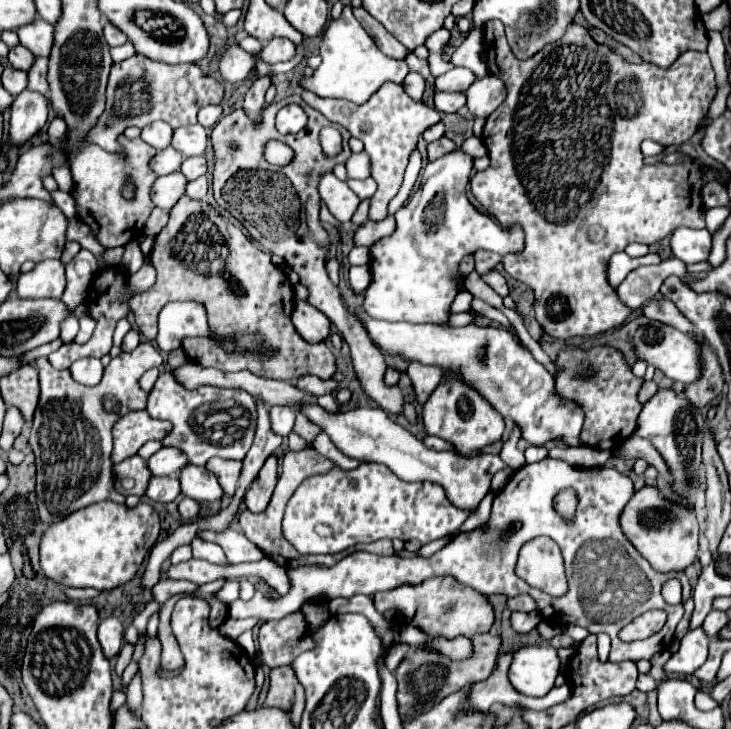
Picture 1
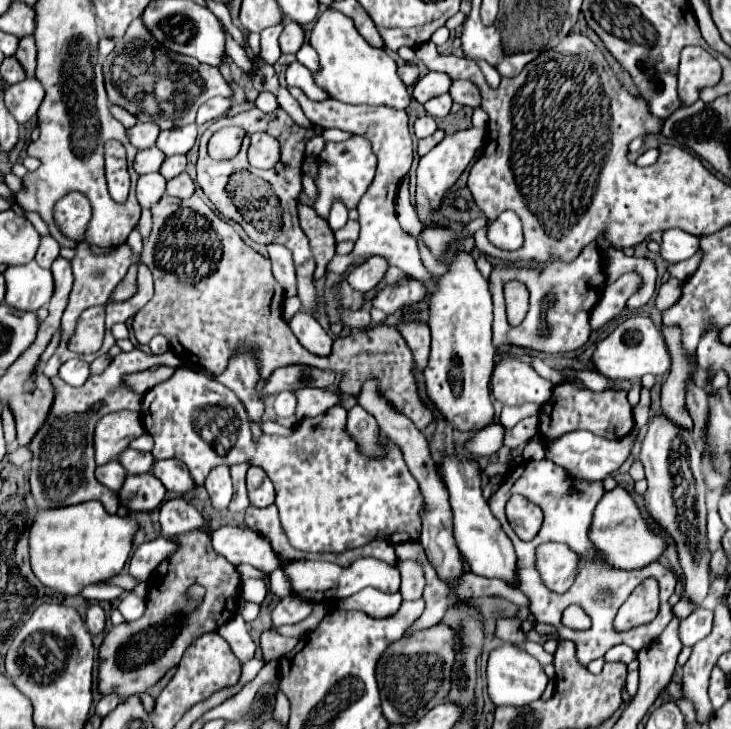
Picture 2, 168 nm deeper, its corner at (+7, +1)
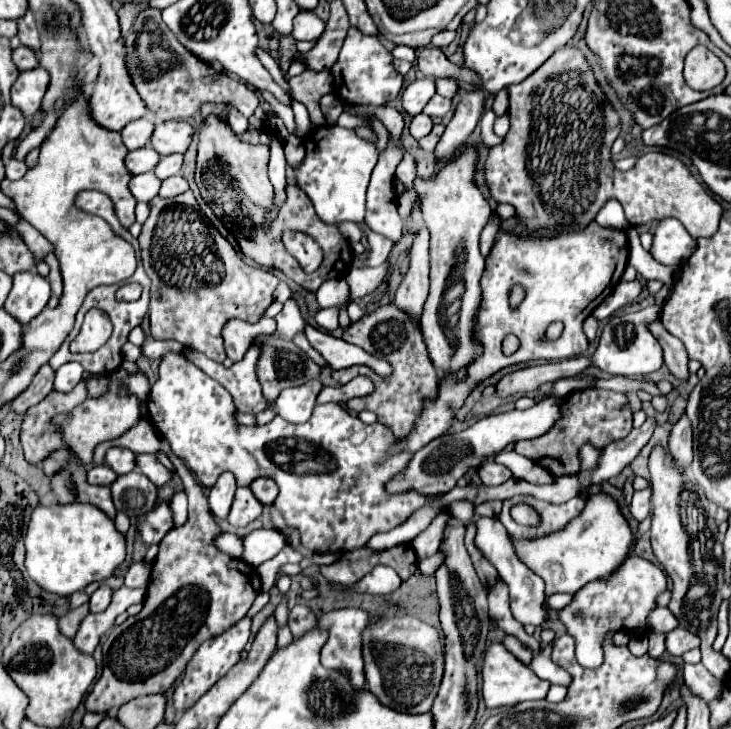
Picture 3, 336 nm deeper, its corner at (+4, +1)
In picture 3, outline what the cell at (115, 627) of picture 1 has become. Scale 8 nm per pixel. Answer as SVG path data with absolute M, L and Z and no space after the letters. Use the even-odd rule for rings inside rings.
M103 582L95 592L93 592L93 596L91 596L91 600L89 600L89 608L91 608L91 612L103 612L105 608L107 608L107 604L111 602L111 588Z

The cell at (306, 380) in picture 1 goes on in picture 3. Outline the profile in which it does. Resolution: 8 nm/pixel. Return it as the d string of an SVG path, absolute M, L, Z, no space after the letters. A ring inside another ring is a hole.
M261 334L259 338L255 338L253 342L261 342L261 356L257 360L257 378L259 384L263 386L263 394L267 396L267 400L271 400L271 412L261 412L255 416L257 425L265 425L273 416L275 416L275 396L289 386L299 386L305 384L307 380L313 380L315 376L321 374L321 366L317 366L309 356L305 356L305 352L301 348L297 348L291 340L285 338L273 338L271 334Z

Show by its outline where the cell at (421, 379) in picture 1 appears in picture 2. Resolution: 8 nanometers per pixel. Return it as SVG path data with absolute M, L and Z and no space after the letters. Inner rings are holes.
M404 320L400 332L412 350L416 370L424 372L430 358L430 328L420 320Z

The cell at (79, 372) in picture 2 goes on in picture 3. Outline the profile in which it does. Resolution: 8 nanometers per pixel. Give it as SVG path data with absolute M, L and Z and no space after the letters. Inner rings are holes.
M67 362L55 372L55 390L57 392L71 392L75 384L83 378L83 368L77 362Z

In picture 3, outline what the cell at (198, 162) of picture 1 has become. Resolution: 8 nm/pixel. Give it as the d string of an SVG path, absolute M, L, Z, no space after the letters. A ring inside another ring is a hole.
M183 154L163 156L163 158L159 160L159 164L155 166L155 176L157 176L159 180L165 180L165 178L169 178L169 176L175 176L175 174L179 174L181 164L183 164Z

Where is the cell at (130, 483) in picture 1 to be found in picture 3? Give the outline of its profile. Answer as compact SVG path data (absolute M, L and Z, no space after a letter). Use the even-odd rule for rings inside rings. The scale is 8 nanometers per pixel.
M105 464L87 472L87 482L97 484L97 486L109 486L115 478L117 478L115 472L111 472L111 468L107 468Z

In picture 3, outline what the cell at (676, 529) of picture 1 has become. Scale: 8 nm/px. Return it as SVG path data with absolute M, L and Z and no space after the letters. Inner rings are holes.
M595 494L587 500L583 512L567 522L561 530L533 540L511 538L511 542L519 560L543 578L545 592L547 596L551 596L557 592L575 594L587 582L593 582L613 572L627 556L631 538L633 532L629 530L629 524L623 518L617 502L607 494Z

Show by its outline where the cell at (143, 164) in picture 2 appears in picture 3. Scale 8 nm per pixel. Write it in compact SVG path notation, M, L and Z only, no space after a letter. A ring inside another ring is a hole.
M143 146L139 150L133 150L127 154L125 158L125 166L131 174L143 174L143 172L151 172L155 168L155 164L159 162L159 154L151 148L151 146Z

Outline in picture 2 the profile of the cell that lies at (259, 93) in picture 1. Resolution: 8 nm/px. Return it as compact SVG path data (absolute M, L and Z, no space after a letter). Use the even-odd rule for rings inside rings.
M278 24L278 26L272 26L272 28L266 28L262 34L260 34L260 54L252 60L252 70L248 72L248 78L254 78L260 64L276 64L278 58L280 58L280 48L278 48L278 36L282 32L284 24Z

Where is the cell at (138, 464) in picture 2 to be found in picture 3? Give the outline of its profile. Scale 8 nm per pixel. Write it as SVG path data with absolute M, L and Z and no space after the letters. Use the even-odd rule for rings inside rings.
M109 448L105 454L105 464L115 474L127 474L135 468L135 454L127 448Z

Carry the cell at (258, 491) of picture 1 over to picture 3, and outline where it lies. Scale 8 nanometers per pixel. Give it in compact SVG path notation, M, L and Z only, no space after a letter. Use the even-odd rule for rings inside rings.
M257 478L257 480L253 480L251 492L253 492L265 506L271 506L271 504L275 502L275 496L277 496L277 488L275 488L275 482L273 482L271 478Z

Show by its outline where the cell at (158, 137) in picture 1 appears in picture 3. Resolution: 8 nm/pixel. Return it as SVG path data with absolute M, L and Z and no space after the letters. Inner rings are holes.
M139 118L139 120L133 120L131 124L127 124L127 128L123 128L119 134L121 134L127 150L137 150L137 148L143 148L145 144L149 144L153 128L155 126L147 118Z

